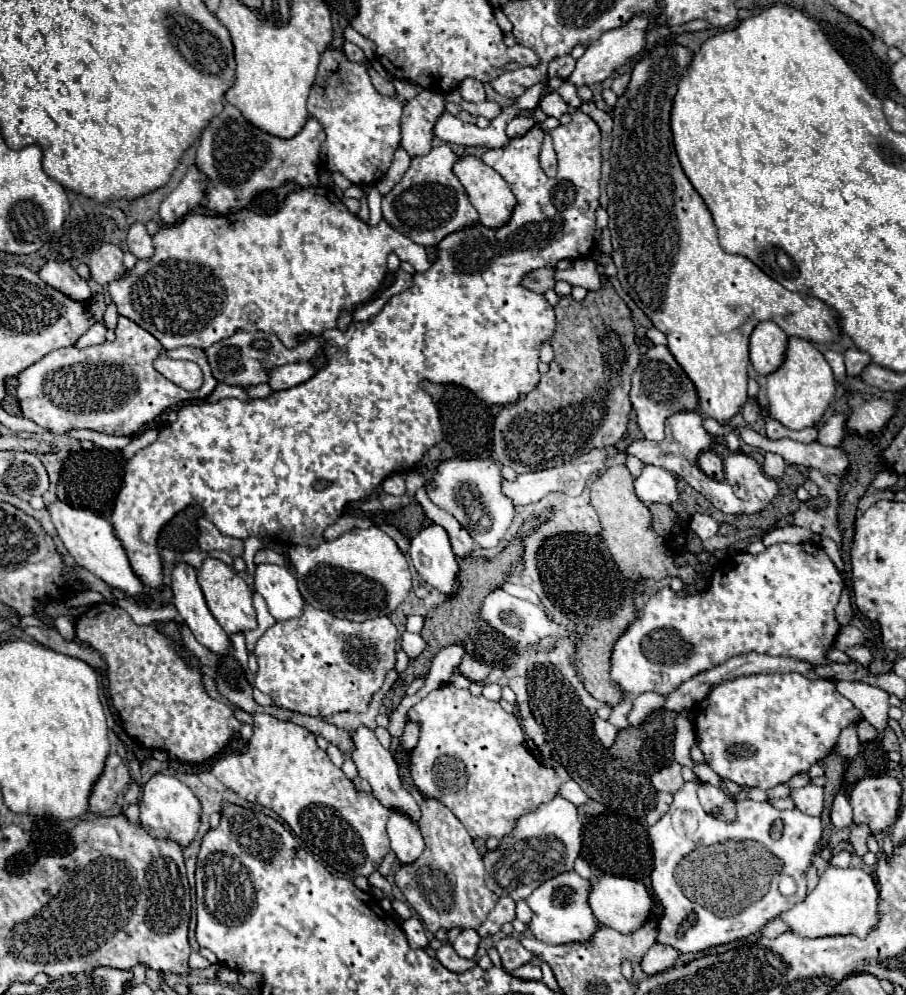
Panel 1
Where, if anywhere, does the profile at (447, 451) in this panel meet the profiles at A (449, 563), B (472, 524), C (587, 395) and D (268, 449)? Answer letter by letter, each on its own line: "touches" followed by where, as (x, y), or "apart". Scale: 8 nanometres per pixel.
A: apart
B: touches (462, 458)
C: touches (491, 434)
D: touches (438, 410)

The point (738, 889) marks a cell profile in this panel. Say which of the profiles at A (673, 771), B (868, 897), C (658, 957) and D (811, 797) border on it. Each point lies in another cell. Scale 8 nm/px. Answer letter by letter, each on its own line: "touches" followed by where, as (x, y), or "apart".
A: touches (679, 789)
B: touches (793, 905)
C: touches (671, 946)
D: touches (807, 813)

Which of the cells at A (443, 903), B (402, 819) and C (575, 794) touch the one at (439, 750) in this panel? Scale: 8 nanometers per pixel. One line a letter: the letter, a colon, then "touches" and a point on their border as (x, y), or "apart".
A: touches (452, 813)
B: apart
C: touches (561, 785)

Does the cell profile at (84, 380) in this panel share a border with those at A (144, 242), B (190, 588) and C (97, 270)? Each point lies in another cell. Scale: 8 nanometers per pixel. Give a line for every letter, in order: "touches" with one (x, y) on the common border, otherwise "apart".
A: apart
B: apart
C: apart

